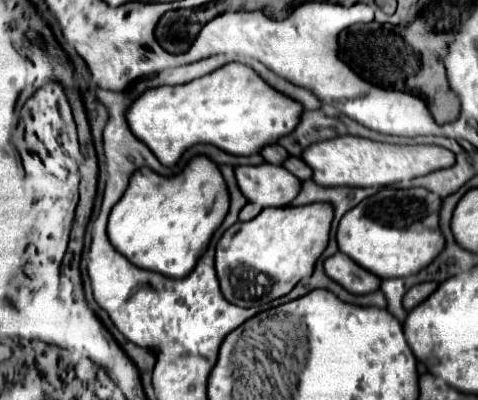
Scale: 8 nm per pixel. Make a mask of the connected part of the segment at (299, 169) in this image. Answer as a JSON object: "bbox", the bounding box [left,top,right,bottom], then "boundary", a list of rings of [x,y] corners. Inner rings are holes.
{"bbox":[282,157,312,181],"boundary":[[[288,157],[284,163],[282,163],[292,175],[296,175],[300,181],[306,181],[312,177],[312,169],[306,167],[306,163],[300,159],[300,157]]]}

